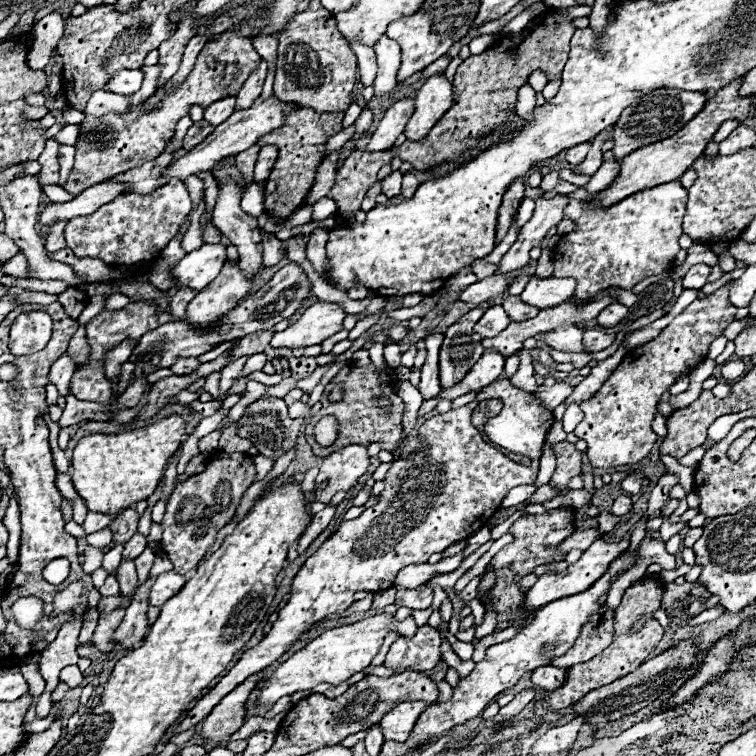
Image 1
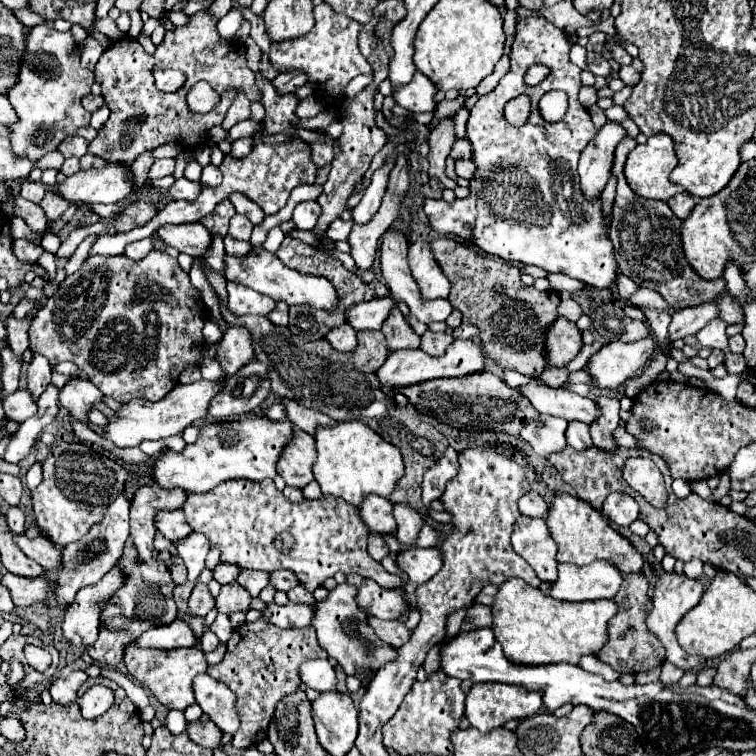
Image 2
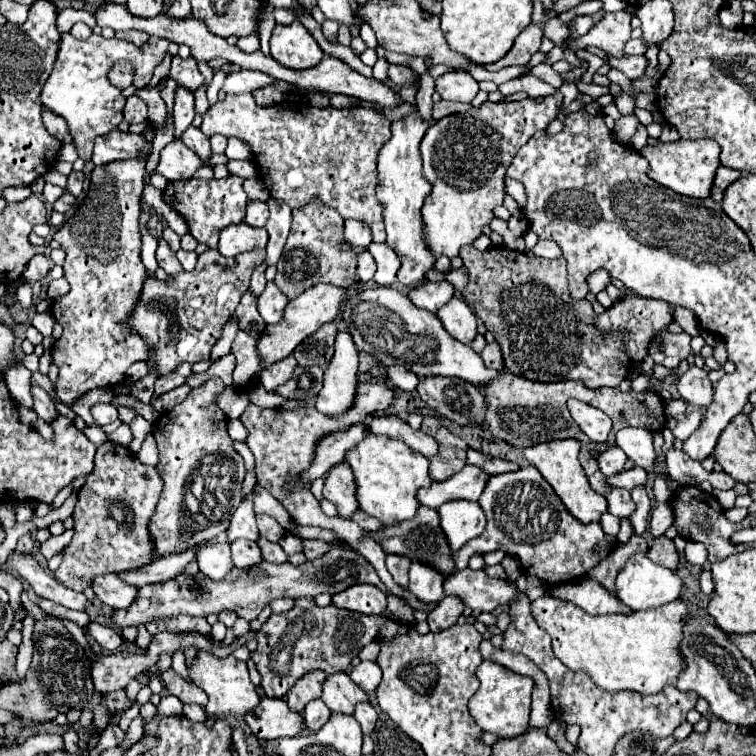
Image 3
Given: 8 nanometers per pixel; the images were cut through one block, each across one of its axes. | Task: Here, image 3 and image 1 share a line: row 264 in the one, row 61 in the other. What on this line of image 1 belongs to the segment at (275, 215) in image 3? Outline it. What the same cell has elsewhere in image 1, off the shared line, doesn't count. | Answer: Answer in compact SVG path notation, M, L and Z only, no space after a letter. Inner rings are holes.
M256 34L256 36L252 38L252 44L254 44L256 52L258 52L266 62L276 60L276 48L278 48L278 40L276 40L276 38Z

